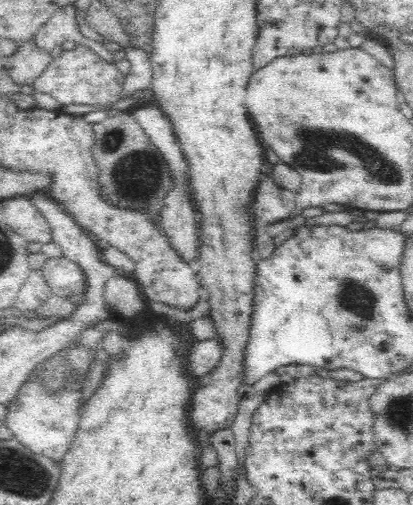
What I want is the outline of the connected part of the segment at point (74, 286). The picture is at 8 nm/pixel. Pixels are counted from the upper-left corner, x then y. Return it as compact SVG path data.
M63 256L48 259L40 271L51 287L52 295L70 297L74 294L83 294L85 290L83 271L77 263Z

